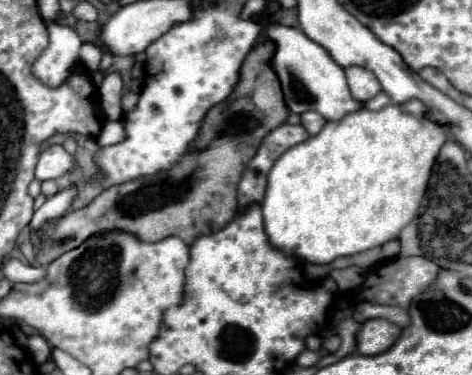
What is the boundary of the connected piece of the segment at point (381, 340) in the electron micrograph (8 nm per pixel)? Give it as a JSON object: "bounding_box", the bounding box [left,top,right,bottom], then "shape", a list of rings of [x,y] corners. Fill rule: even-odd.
{"bounding_box":[357,318,401,356],"shape":[[[371,318],[363,322],[357,332],[357,350],[367,356],[381,354],[393,346],[399,334],[401,334],[401,328],[397,324],[385,318]]]}

